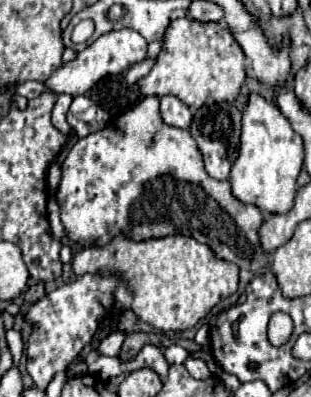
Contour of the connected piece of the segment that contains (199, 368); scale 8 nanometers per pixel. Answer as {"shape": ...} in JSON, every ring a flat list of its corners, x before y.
{"shape":[[189,356,187,362,185,362,185,366,187,366,187,370,189,370,189,374,191,374,193,378,201,378,201,380,203,380,203,378,211,376,211,372,209,372,205,360,201,360,201,358,193,358,193,356]]}

